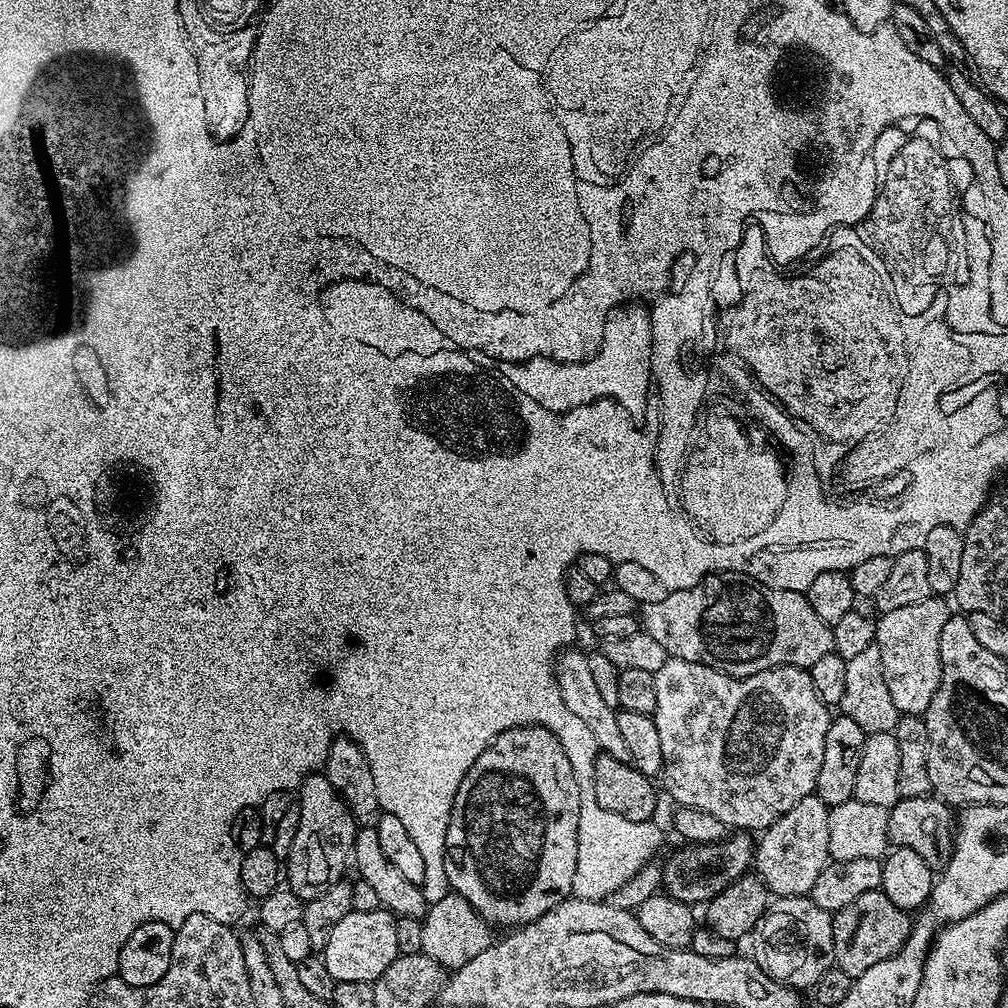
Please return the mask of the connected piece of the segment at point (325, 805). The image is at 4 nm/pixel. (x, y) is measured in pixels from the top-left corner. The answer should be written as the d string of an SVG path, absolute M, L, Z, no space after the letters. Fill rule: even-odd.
M323 774L306 777L300 783L298 795L298 834L294 834L294 846L290 846L286 861L286 884L300 897L311 898L345 879L344 871L353 859L358 820Z

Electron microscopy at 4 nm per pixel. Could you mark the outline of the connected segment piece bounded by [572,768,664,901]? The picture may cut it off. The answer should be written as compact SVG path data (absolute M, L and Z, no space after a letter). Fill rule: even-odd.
M572 768L576 785L580 791L580 813L578 814L578 862L576 863L576 873L574 874L574 886L572 896L578 900L598 900L603 901L612 893L619 890L640 872L641 868L649 863L648 860L660 848L664 836L660 833L660 828L652 820L642 822L630 822L630 818L622 818L622 814L610 814L598 806L595 798L588 796L588 791L594 791L594 768Z

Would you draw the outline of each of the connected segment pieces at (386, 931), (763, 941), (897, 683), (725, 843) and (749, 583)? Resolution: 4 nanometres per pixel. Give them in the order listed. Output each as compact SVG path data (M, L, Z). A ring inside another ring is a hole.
M383 907L346 914L322 949L326 970L337 982L374 982L399 955L396 916Z
M782 896L769 903L767 912L756 923L756 928L750 934L752 940L751 959L755 960L761 973L785 984L787 988L797 990L811 989L812 985L826 974L826 970L834 967L834 930L832 929L833 913L822 910L808 896Z
M933 594L911 606L883 613L875 621L875 641L881 651L882 674L894 706L905 716L923 716L930 706L942 678L942 626L946 626L950 609L947 599Z
M740 830L716 844L694 844L684 846L668 861L662 864L663 891L683 904L703 905L714 899L726 886L730 886L739 876L745 875L754 864L754 840L747 831Z
M741 572L709 574L693 588L670 590L662 602L639 605L638 619L643 631L656 639L669 657L719 668L728 676L749 676L780 668L784 664L810 670L818 658L826 658L826 654L833 652L835 646L833 625L818 618L804 592L770 588L756 583L752 577Z

